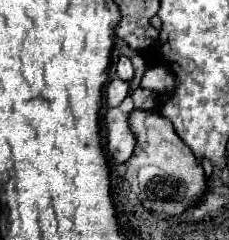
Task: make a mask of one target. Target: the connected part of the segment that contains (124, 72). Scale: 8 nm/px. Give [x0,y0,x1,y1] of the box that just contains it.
[116,56,134,80]

